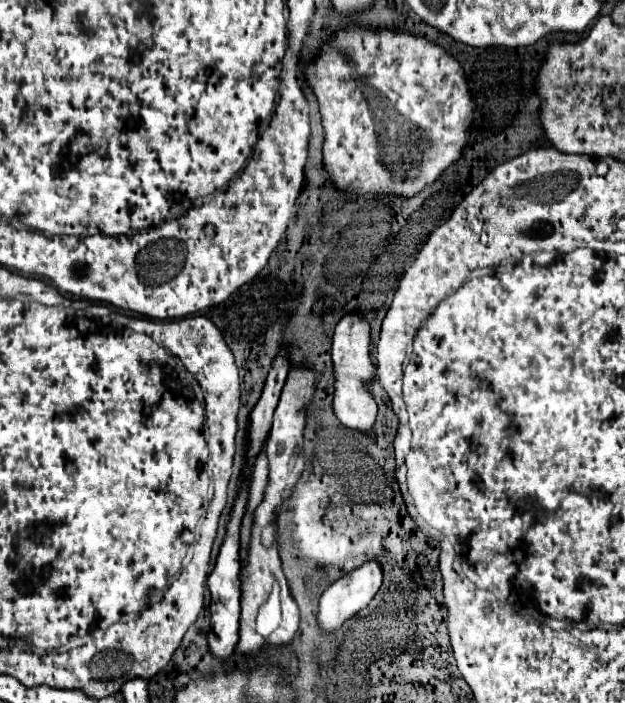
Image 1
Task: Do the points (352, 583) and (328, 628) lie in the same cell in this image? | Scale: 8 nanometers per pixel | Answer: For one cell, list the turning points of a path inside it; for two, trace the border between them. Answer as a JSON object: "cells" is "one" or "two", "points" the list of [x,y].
{"cells":"one","points":[[345,607]]}

